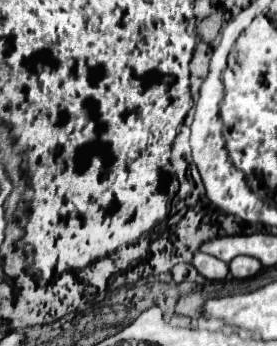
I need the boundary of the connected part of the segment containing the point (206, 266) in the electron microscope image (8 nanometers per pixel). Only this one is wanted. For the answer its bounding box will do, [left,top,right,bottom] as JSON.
[193,252,229,280]

